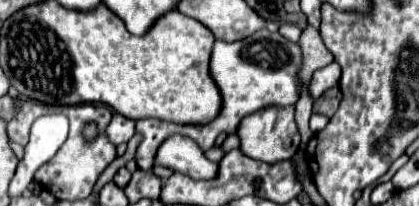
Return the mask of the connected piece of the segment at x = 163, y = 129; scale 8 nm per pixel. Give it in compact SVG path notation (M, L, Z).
M259 30L251 34L249 38L243 38L239 42L221 42L217 40L211 54L211 76L215 78L215 84L219 86L223 94L223 108L221 114L215 118L215 122L203 124L203 126L175 126L161 120L137 120L135 132L143 136L135 160L141 170L151 170L155 152L159 144L171 134L179 132L183 136L189 136L199 144L201 150L209 150L215 146L215 138L221 132L235 134L239 120L243 116L253 114L255 110L263 110L267 106L295 106L299 100L299 94L303 90L301 78L299 78L299 64L303 62L303 54L297 42L291 42L283 38L279 32Z

